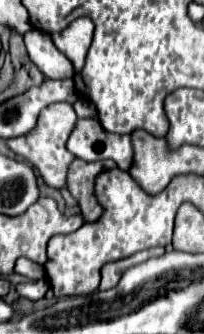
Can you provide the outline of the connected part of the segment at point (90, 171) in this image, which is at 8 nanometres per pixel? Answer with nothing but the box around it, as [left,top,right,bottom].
[67,158,117,222]

